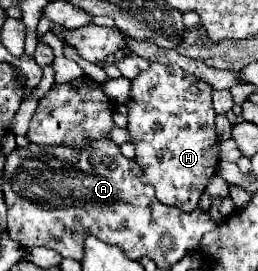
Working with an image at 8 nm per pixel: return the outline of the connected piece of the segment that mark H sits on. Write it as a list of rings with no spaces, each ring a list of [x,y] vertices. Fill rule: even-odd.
[[[150,63],[146,71],[142,71],[136,79],[132,79],[130,99],[128,99],[128,133],[136,147],[134,161],[144,171],[142,181],[150,183],[156,191],[156,197],[166,203],[180,207],[182,211],[190,213],[198,207],[200,195],[212,175],[216,175],[218,167],[218,137],[214,131],[214,109],[212,109],[212,87],[186,73],[178,65],[162,65]]]

